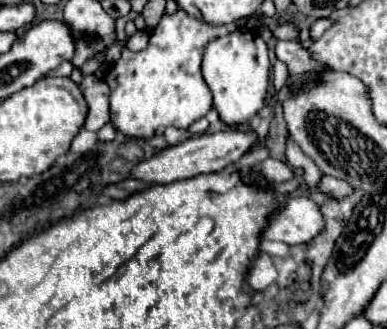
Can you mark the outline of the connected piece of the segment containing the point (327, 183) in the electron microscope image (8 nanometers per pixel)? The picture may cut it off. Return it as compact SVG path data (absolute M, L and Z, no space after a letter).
M329 174L321 176L321 180L317 184L317 190L323 192L327 198L333 198L333 200L343 200L349 194L353 194L353 188L349 186L349 182L341 180L341 178L335 178L335 176L329 176Z

